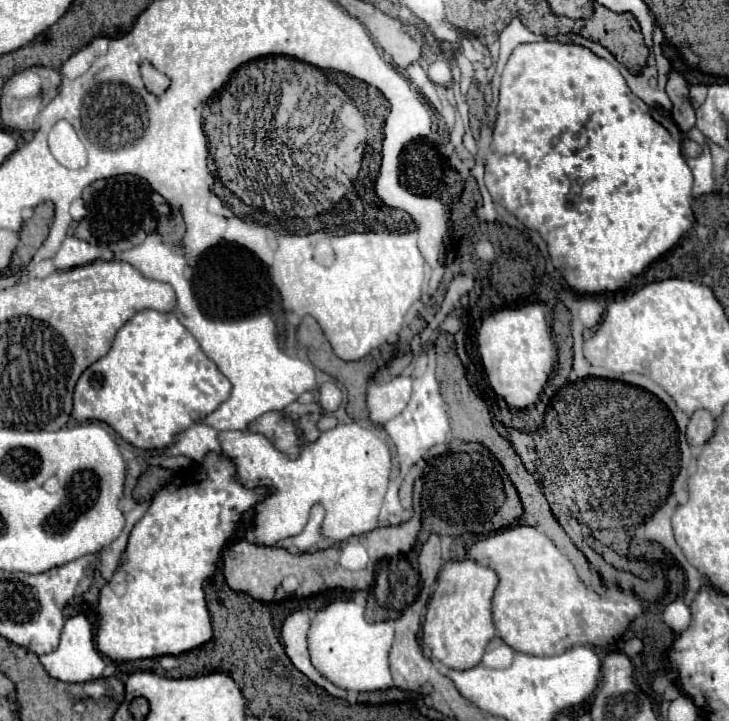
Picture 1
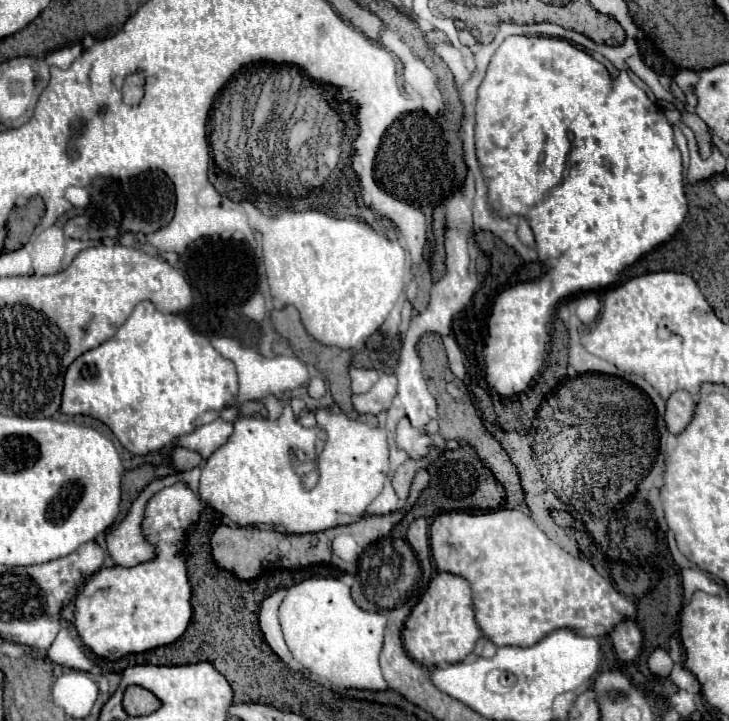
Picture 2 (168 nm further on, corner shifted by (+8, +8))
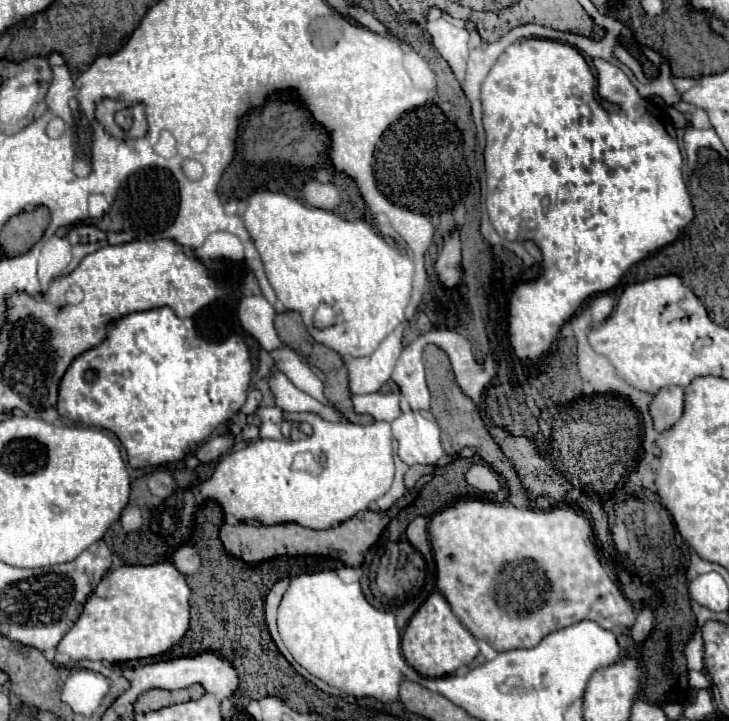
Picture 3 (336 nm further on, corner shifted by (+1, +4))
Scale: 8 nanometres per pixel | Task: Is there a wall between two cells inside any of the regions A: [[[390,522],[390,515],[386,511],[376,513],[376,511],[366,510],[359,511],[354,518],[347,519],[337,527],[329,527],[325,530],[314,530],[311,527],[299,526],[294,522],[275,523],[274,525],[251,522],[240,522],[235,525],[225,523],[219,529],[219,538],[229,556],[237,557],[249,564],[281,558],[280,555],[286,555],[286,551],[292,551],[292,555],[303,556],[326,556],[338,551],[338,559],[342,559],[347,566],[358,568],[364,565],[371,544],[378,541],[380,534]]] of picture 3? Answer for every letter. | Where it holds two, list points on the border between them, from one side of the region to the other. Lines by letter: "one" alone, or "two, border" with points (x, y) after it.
A: one

